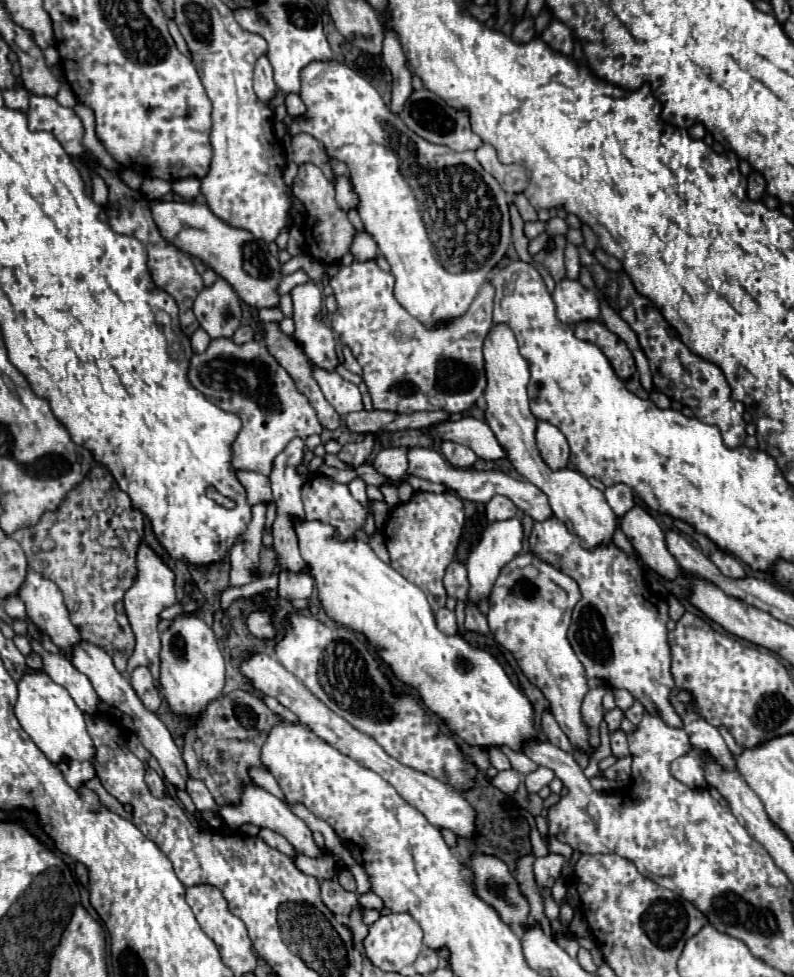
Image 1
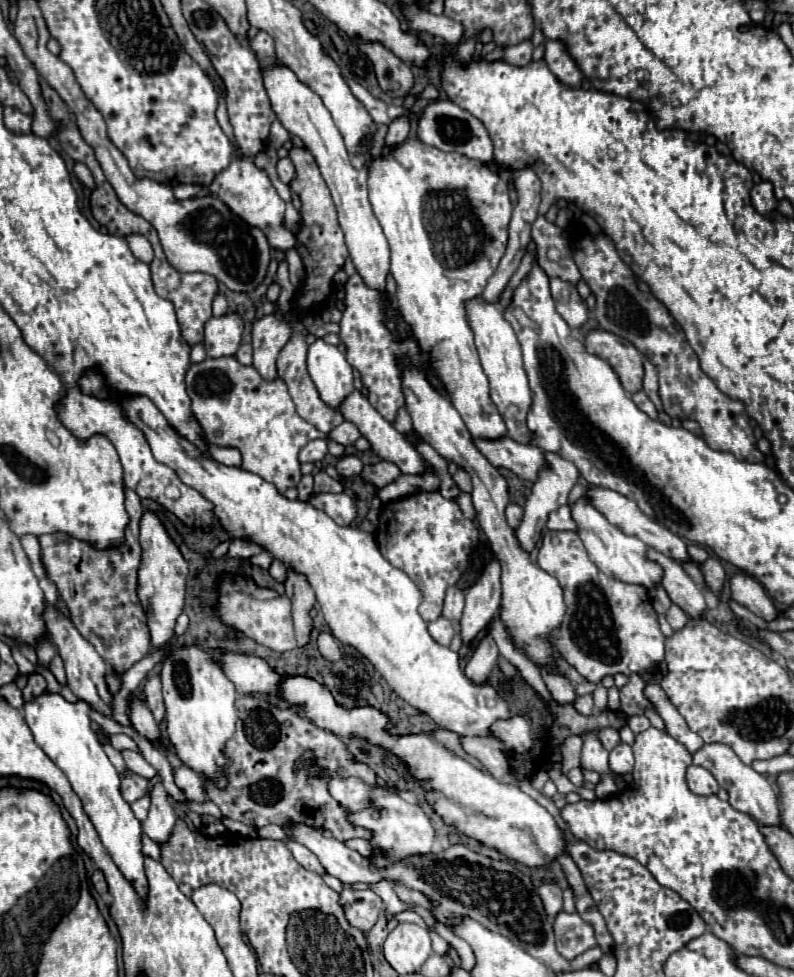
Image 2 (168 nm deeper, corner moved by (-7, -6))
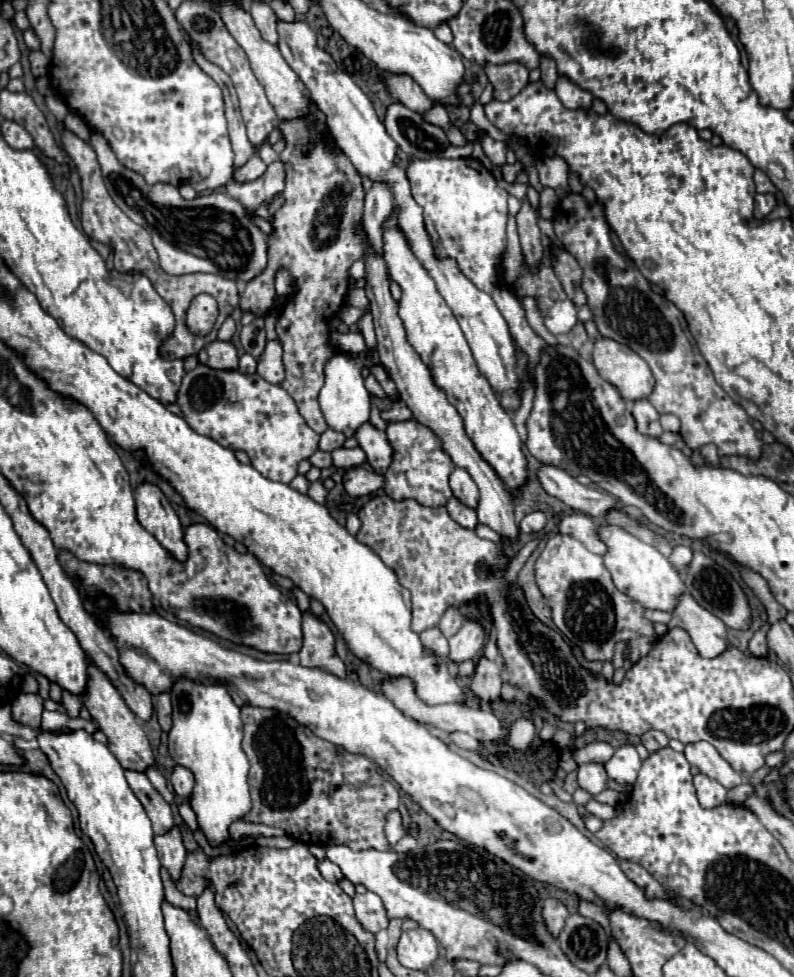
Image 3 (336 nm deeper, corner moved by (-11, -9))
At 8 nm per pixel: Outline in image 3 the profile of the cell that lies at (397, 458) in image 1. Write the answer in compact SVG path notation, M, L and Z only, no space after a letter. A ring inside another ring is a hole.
M362 466L350 468L344 474L344 488L354 498L366 496L366 494L374 494L382 486L384 486L384 476L378 474L378 472L374 472L374 470L366 470Z

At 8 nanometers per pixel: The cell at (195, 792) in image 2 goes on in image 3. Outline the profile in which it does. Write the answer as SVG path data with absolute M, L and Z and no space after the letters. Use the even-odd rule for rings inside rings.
M176 766L170 780L172 780L174 792L176 792L178 796L182 796L182 798L190 798L190 796L192 796L192 788L194 788L196 780L194 780L194 774L192 774L188 768Z

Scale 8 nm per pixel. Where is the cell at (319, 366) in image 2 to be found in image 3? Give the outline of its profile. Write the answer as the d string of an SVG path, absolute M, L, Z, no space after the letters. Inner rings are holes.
M336 352L332 358L328 358L324 366L324 378L326 382L320 390L318 400L326 416L326 422L332 430L338 430L350 438L354 436L356 428L364 424L370 416L370 396L368 390L364 388L364 378L362 378L362 358L350 352Z

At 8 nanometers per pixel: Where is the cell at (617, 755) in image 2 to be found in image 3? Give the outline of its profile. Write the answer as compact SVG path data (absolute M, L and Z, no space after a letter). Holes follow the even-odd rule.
M632 744L620 746L614 756L604 764L610 778L614 778L618 784L634 784L638 770L642 766L642 760Z

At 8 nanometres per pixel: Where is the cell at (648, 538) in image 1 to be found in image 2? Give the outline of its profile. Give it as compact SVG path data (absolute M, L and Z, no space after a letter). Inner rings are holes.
M648 549L648 559L662 565L662 569L664 569L662 587L666 589L670 601L674 605L678 605L688 617L702 619L702 615L708 609L706 601L704 601L704 593L686 575L686 571L674 559L670 559L670 557L654 551L654 549Z

